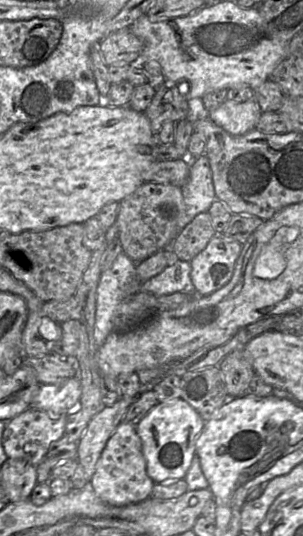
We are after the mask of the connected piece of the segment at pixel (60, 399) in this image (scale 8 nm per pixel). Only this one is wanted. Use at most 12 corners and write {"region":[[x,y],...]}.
{"region":[[77,377],[41,384],[29,408],[66,415],[78,403]]}

